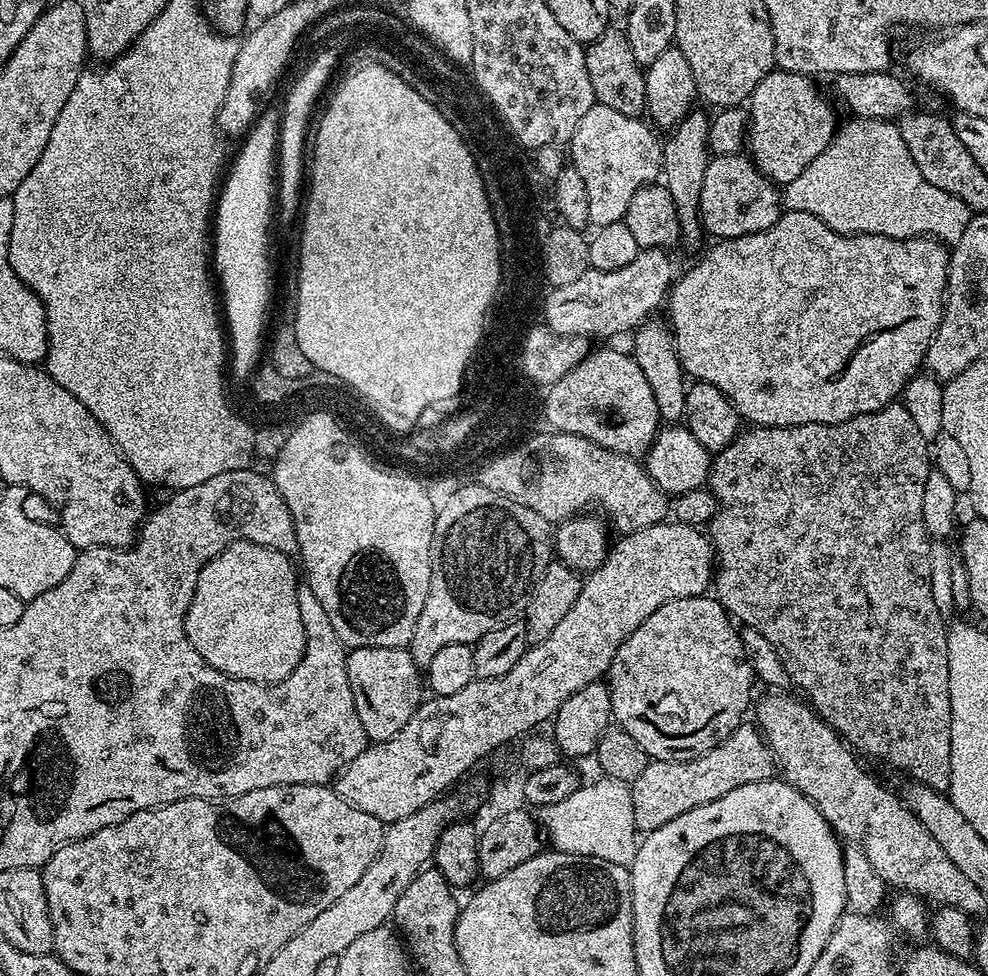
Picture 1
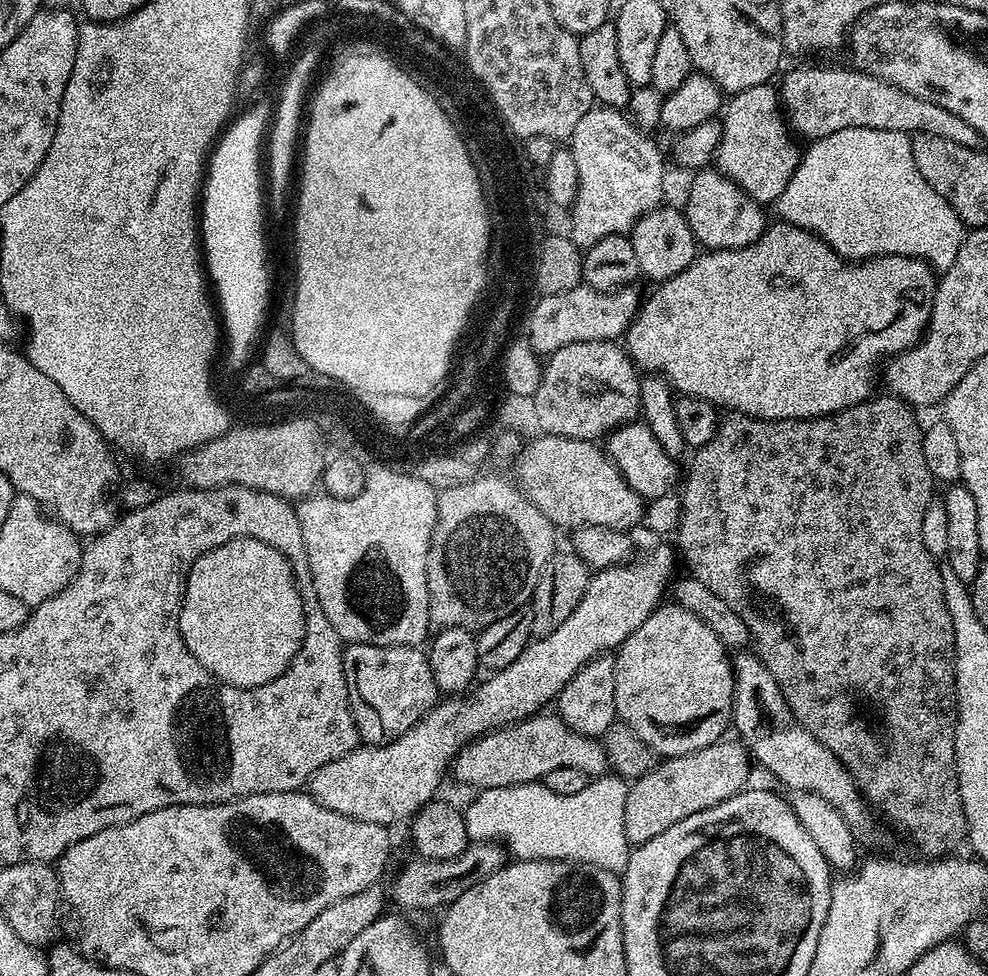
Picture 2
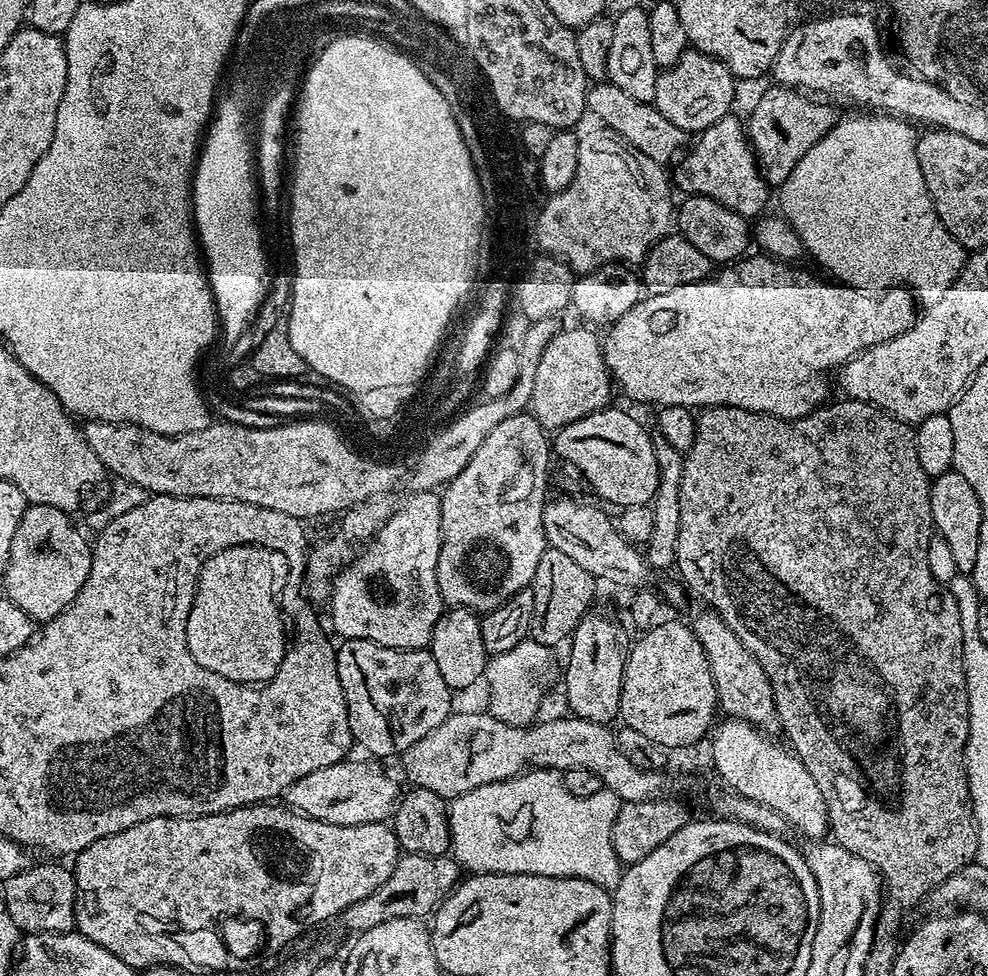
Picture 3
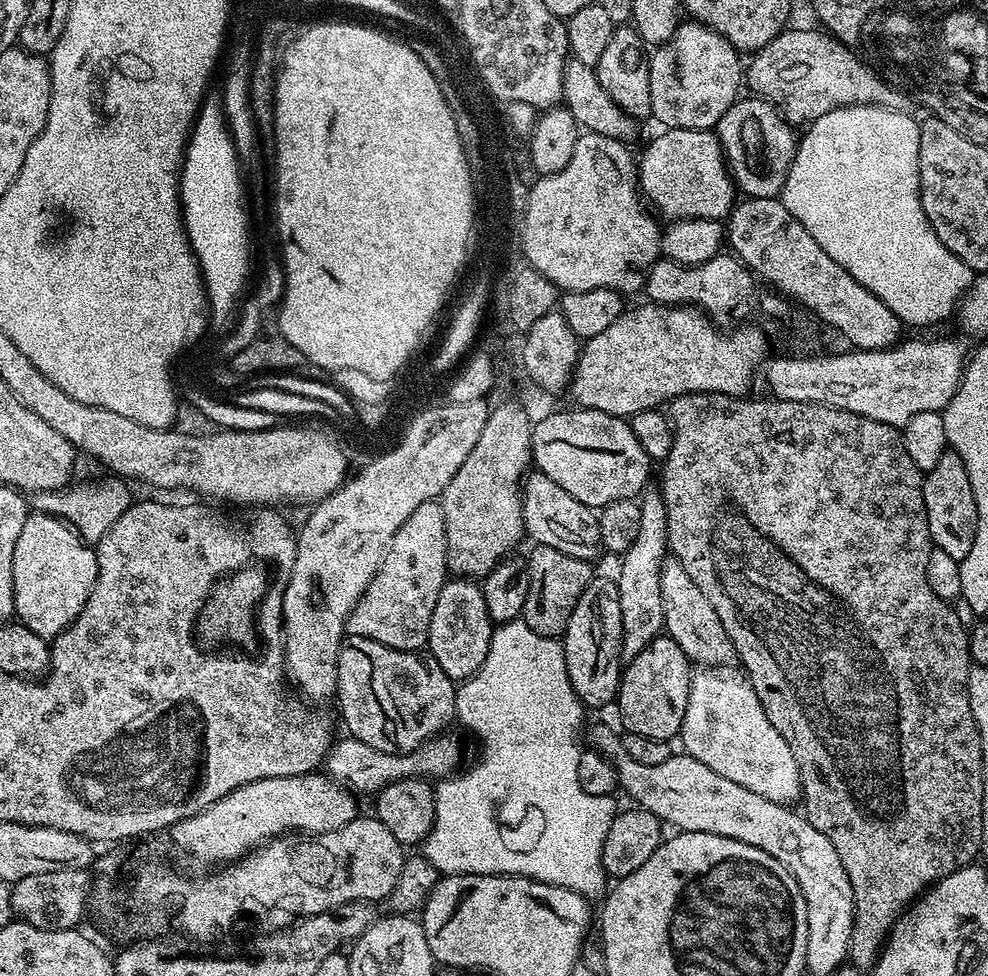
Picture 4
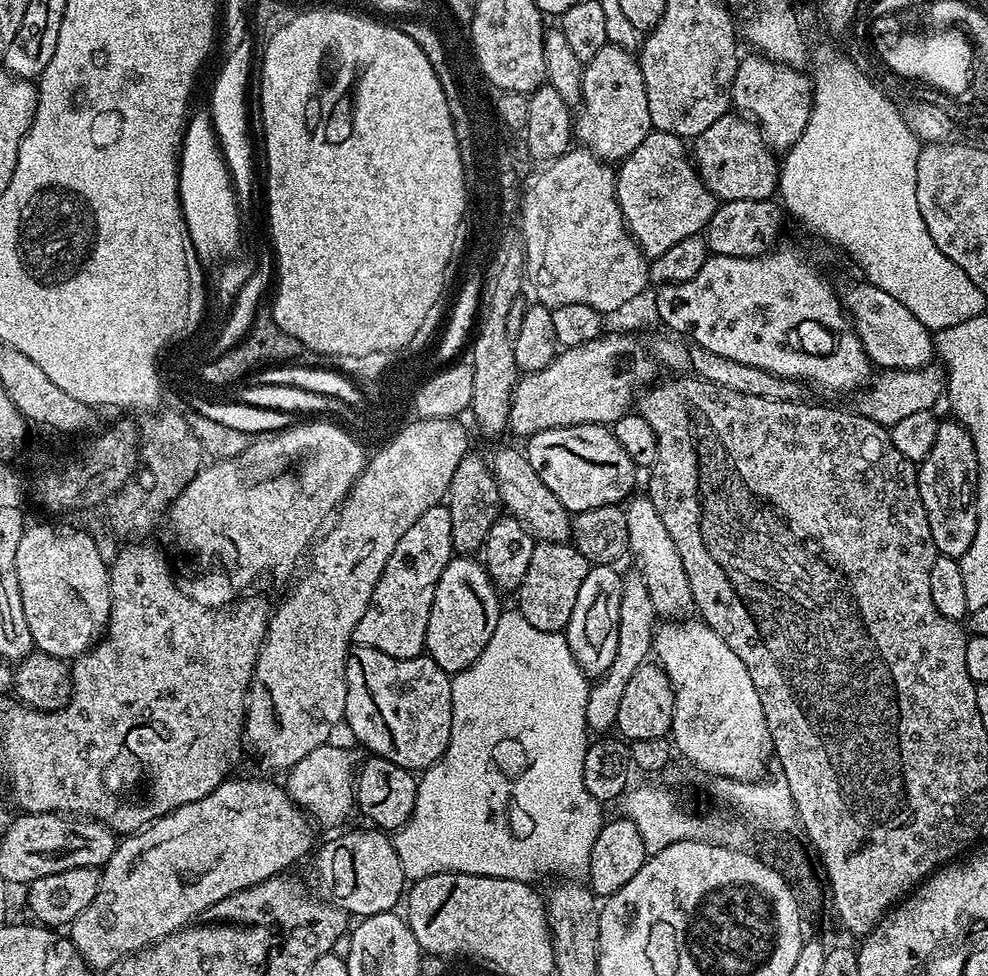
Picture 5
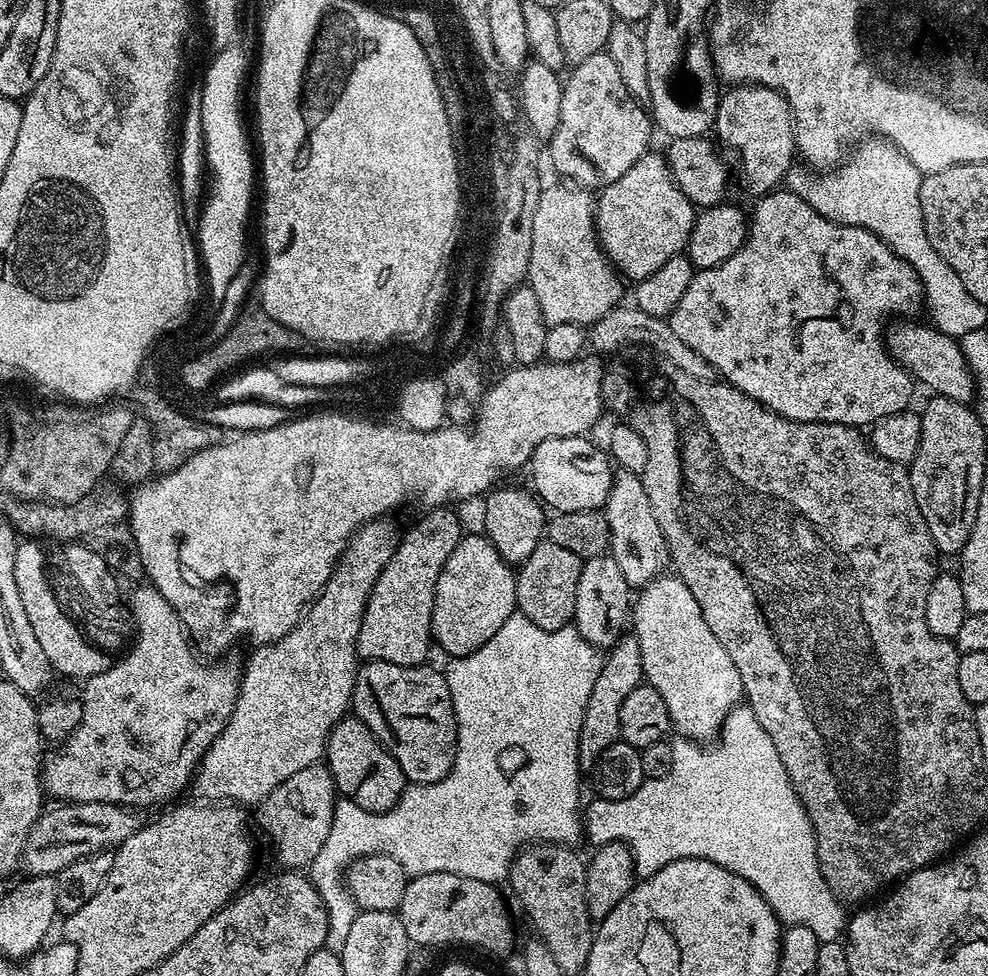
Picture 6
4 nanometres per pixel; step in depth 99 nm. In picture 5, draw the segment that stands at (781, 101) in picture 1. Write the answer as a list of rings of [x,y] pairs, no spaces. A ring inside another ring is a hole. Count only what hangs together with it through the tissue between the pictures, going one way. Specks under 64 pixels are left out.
[[[653,130],[629,156],[619,161],[616,197],[624,224],[645,256],[661,256],[682,238],[701,235],[717,206],[715,194],[700,180],[681,137]]]

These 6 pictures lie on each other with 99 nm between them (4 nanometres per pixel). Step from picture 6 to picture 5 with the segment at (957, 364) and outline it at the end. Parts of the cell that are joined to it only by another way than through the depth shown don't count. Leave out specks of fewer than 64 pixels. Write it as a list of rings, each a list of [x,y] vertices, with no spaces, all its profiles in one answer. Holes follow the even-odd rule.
[[[867,282],[852,284],[842,292],[842,303],[852,328],[862,342],[862,350],[873,365],[880,370],[914,370],[926,368],[934,360],[934,336],[929,328],[922,326],[898,298],[878,290]]]

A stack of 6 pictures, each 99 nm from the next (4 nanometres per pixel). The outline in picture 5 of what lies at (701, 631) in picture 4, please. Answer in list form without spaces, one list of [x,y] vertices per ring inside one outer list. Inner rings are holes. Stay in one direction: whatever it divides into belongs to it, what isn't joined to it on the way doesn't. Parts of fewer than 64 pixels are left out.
[[[636,494],[627,501],[624,508],[628,527],[628,552],[634,559],[640,560],[638,571],[644,580],[646,590],[650,590],[650,602],[660,618],[684,618],[693,611],[690,578],[686,578],[686,566],[682,566],[682,554],[670,538],[670,530],[662,523],[654,502],[646,494]]]

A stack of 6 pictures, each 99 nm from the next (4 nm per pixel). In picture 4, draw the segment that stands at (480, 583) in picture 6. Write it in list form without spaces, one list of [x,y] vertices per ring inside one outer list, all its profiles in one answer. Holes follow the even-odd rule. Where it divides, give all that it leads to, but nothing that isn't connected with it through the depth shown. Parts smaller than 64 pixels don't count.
[[[452,578],[438,594],[426,648],[453,682],[463,682],[486,662],[493,631],[494,622],[488,613],[483,587],[472,578]]]

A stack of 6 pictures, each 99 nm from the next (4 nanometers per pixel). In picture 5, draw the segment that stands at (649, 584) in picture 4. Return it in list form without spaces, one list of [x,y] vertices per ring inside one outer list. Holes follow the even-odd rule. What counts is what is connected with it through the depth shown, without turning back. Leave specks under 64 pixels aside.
[[[636,570],[627,573],[623,582],[618,618],[618,648],[615,651],[614,662],[611,662],[610,668],[603,676],[589,687],[586,698],[586,722],[588,731],[592,734],[608,734],[615,729],[618,706],[622,702],[622,693],[625,692],[626,685],[630,683],[630,677],[654,652],[658,617],[654,610],[654,602],[650,602],[650,590],[646,590],[644,580]]]

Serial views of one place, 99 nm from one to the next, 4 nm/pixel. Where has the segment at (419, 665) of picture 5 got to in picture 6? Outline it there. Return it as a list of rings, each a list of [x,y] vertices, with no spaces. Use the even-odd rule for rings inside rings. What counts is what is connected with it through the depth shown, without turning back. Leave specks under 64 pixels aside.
[[[377,660],[361,663],[356,670],[350,705],[354,715],[375,734],[381,746],[398,762],[398,766],[402,766],[405,781],[414,784],[433,784],[446,778],[454,766],[456,753],[456,715],[452,709],[450,690],[446,686],[443,671],[439,667],[428,667],[424,664],[398,666]]]

